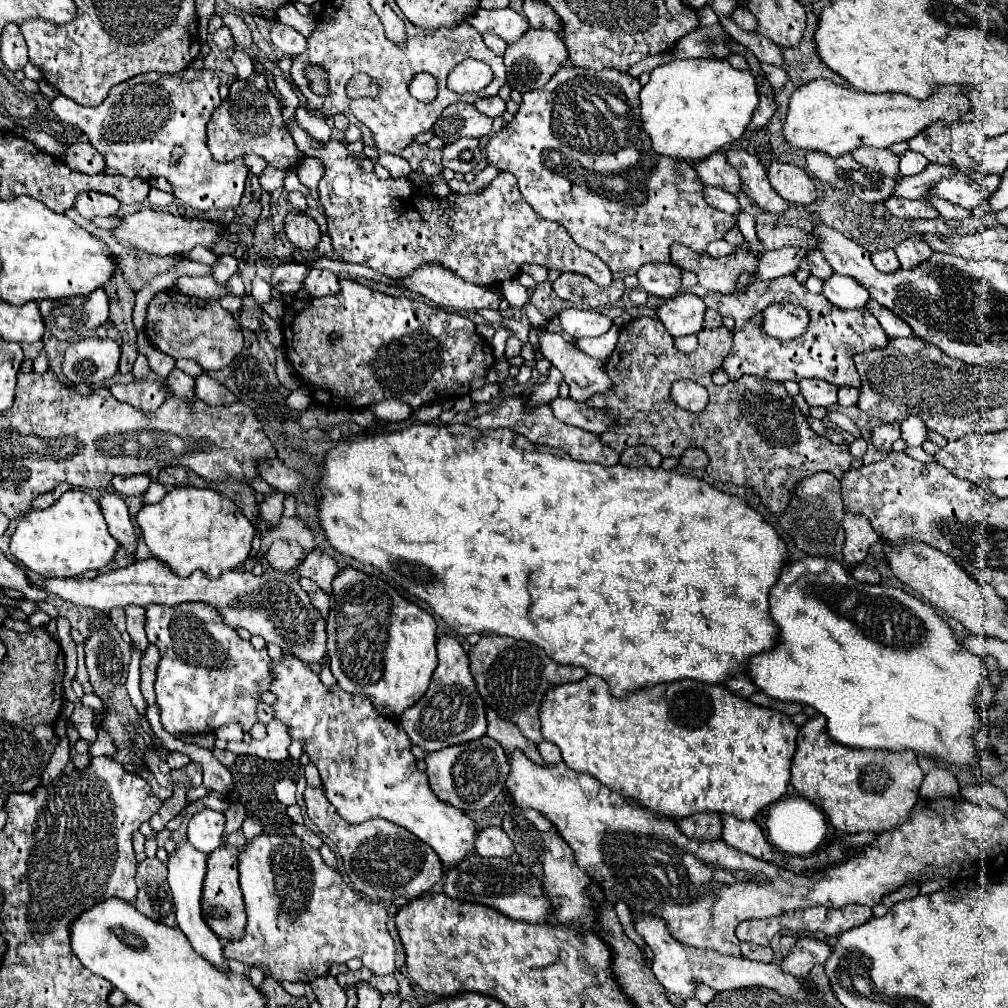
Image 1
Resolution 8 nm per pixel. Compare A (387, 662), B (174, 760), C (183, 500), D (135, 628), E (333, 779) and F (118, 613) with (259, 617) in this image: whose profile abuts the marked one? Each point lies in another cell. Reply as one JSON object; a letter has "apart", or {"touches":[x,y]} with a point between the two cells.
{"A":{"touches":[325,640]},"B":"apart","C":{"touches":[194,571]},"D":{"touches":[134,605]},"E":{"touches":[297,657]},"F":{"touches":[116,607]}}

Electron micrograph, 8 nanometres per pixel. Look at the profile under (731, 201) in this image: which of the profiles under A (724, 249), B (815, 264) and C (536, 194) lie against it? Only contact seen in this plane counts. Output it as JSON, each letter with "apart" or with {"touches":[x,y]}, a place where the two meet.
{"A":"apart","B":"apart","C":{"touches":[713,206]}}

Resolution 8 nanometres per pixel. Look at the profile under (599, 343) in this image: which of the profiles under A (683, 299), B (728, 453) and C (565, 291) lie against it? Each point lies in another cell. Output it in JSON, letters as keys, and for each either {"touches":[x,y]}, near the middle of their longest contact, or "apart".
{"A":"apart","B":{"touches":[615,345]},"C":"apart"}

